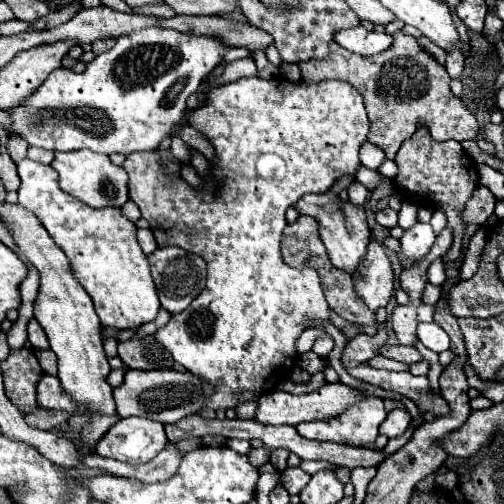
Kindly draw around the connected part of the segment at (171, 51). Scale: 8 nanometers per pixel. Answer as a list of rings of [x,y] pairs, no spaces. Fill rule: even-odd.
[[[141,28],[141,30],[135,30],[127,36],[119,36],[115,46],[103,54],[97,54],[93,62],[87,64],[85,72],[81,74],[75,74],[73,70],[69,68],[57,68],[55,72],[51,72],[51,76],[47,78],[47,82],[43,82],[43,86],[31,94],[27,98],[27,102],[19,108],[13,110],[11,118],[13,118],[13,130],[11,134],[23,138],[29,142],[29,146],[37,146],[37,148],[45,148],[45,150],[53,150],[53,152],[69,152],[69,150],[81,150],[81,148],[89,148],[93,152],[101,152],[101,154],[113,154],[113,152],[119,152],[119,154],[133,154],[133,152],[153,152],[159,148],[161,140],[163,138],[169,138],[175,128],[181,124],[185,112],[187,112],[187,98],[197,92],[201,84],[201,80],[205,76],[209,76],[213,72],[213,68],[221,62],[225,50],[229,46],[225,42],[221,42],[219,38],[207,38],[207,36],[195,36],[195,34],[183,34],[183,32],[175,32],[175,30],[165,30],[165,28]]]

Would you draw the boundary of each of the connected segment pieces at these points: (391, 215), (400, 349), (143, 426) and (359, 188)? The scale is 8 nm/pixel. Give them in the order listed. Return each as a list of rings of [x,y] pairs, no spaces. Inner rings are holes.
[[[391,208],[379,210],[377,216],[375,216],[375,220],[377,220],[377,224],[381,224],[385,228],[393,228],[393,226],[397,226],[397,212],[391,210]]]
[[[381,346],[379,354],[387,356],[387,358],[393,358],[393,360],[407,362],[407,364],[415,364],[415,362],[423,360],[423,356],[419,354],[419,350],[413,348],[413,346],[389,346],[389,348]]]
[[[121,418],[97,442],[99,456],[123,460],[127,464],[141,464],[155,458],[167,446],[163,424],[147,418]]]
[[[354,180],[347,188],[349,201],[356,206],[364,206],[369,191],[359,181]]]

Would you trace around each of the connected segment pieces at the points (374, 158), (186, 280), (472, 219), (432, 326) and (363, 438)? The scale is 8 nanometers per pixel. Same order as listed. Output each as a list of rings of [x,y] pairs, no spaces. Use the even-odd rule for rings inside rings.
[[[365,142],[365,144],[361,146],[361,164],[363,164],[365,168],[379,170],[379,166],[383,164],[383,160],[385,160],[385,152],[383,152],[379,146],[375,146],[375,144],[371,144],[371,142]]]
[[[165,246],[165,248],[157,248],[153,254],[147,256],[149,264],[151,264],[151,274],[153,280],[157,284],[157,294],[161,300],[161,306],[165,310],[169,310],[171,314],[183,312],[195,296],[201,294],[201,290],[205,288],[205,278],[207,278],[207,264],[203,262],[201,256],[195,256],[183,248],[175,248],[175,246]]]
[[[479,186],[467,206],[463,208],[461,220],[465,226],[485,226],[485,222],[491,218],[495,208],[495,196],[491,198],[491,192],[485,186]]]
[[[435,322],[420,323],[417,327],[417,336],[429,350],[433,350],[437,354],[443,350],[449,350],[449,346],[451,346],[447,332]]]
[[[369,394],[365,402],[349,408],[339,418],[333,418],[331,422],[305,422],[299,424],[297,430],[311,440],[339,442],[363,448],[365,444],[375,442],[375,438],[379,436],[379,426],[385,418],[387,412],[383,400]]]

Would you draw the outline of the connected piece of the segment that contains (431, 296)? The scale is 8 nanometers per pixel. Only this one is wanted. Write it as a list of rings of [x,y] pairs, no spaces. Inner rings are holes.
[[[427,283],[424,292],[422,294],[422,301],[426,304],[435,305],[441,296],[441,287]]]

